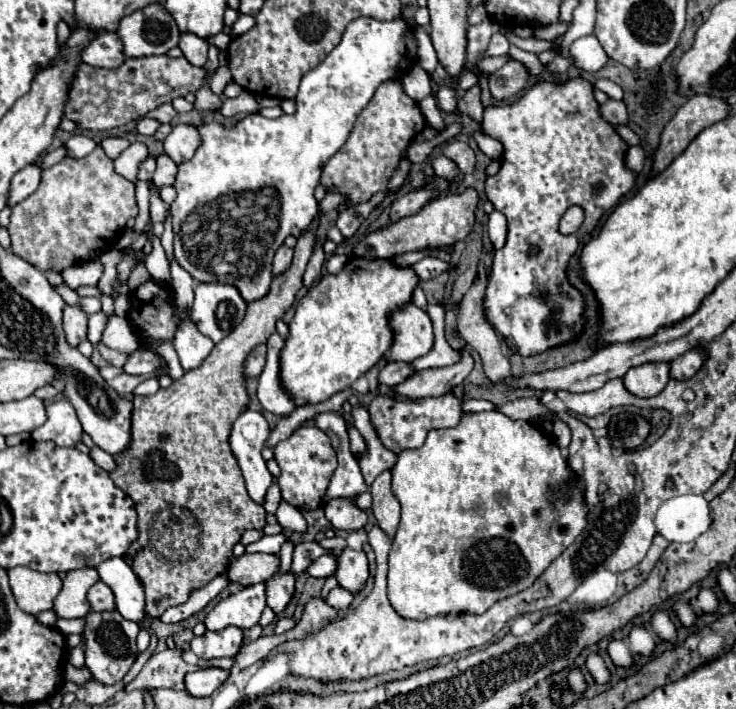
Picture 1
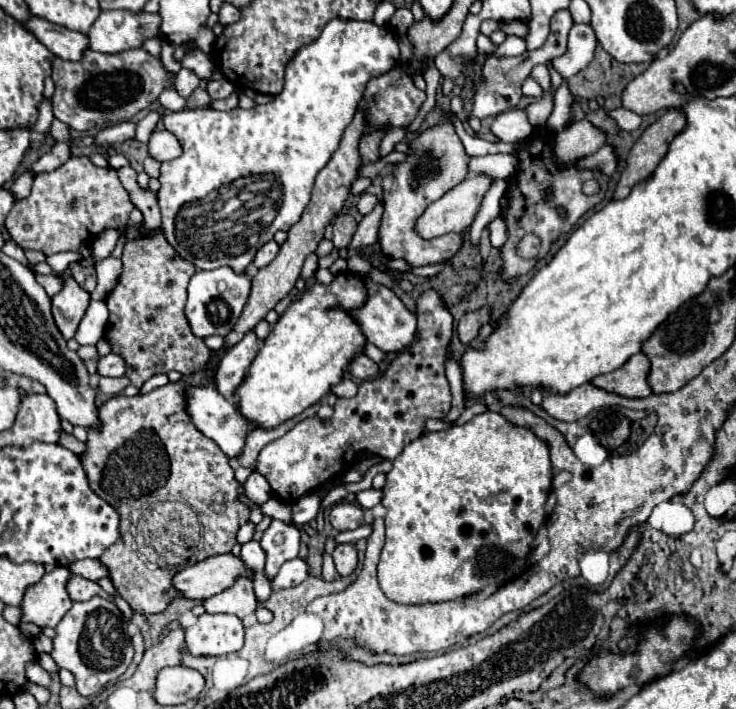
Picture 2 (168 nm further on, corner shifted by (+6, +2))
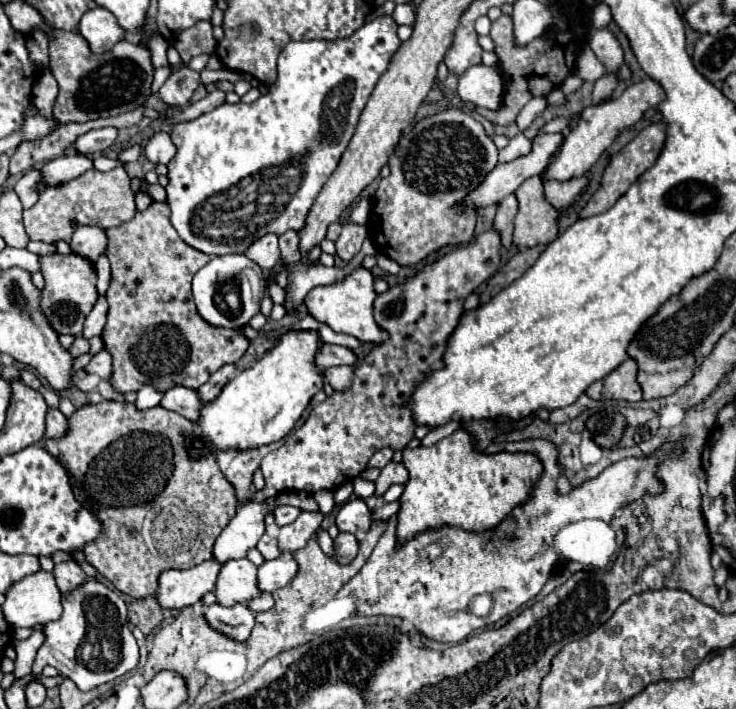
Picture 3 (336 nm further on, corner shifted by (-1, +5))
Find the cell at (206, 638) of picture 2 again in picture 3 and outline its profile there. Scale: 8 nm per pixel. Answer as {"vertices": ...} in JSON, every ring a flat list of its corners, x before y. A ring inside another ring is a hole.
{"vertices":[[213,604,205,608,203,616,213,630,217,630,219,634,235,642,247,642,255,624,255,614,247,606,225,608,225,606]]}

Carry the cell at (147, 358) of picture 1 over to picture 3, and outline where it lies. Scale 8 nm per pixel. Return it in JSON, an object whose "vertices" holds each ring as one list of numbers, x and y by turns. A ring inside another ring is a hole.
{"vertices":[[101,350,99,354,95,354,95,356,91,358,91,362,87,364,85,370,87,370,89,374,101,376,103,380,109,380,111,374,113,374,113,358,111,358,111,354,109,354,107,350]]}

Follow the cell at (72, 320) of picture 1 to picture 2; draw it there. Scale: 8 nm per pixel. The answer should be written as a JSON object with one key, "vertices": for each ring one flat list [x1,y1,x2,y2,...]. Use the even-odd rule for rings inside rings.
{"vertices":[[66,277,62,289,52,297,52,315,64,339,72,339,80,319,90,303,90,293,84,291,72,277]]}

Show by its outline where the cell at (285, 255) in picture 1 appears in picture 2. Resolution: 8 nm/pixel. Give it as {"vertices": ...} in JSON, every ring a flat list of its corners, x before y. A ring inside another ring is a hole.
{"vertices":[[268,241,266,245,262,245,260,249,258,249,258,253,256,253,256,257,254,257,254,265,260,269,260,267,266,267,276,255,278,255,278,243,276,241]]}

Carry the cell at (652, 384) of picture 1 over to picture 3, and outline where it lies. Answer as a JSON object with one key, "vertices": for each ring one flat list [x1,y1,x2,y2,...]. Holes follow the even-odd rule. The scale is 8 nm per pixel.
{"vertices":[[633,358,625,360,611,374,593,382,585,394,595,400,643,400,643,392,637,382,637,362]]}

